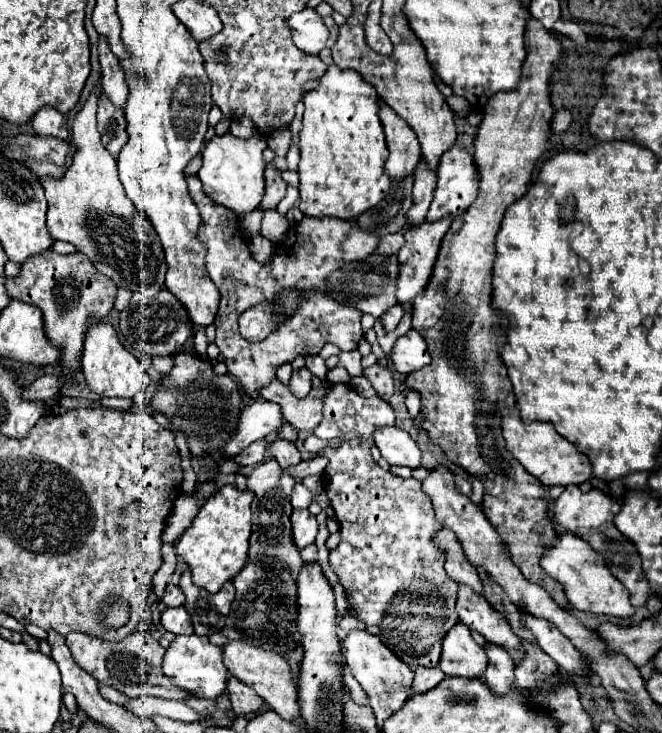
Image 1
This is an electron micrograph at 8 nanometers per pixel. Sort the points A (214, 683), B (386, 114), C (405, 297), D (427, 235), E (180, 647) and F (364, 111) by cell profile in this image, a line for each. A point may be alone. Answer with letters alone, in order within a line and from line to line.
A E
B
C D
F

